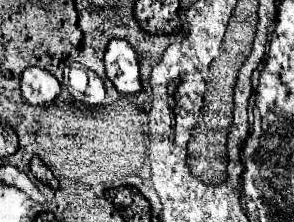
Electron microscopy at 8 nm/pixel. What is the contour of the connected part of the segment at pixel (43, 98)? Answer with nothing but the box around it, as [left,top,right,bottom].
[21,67,61,105]

